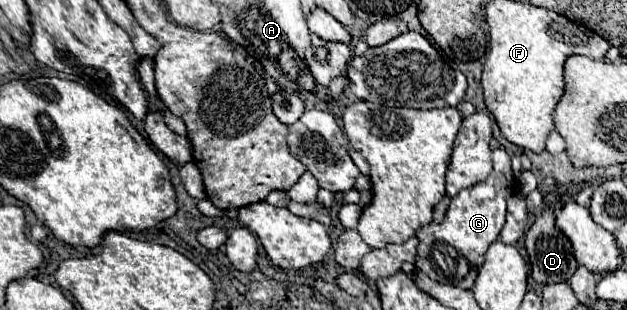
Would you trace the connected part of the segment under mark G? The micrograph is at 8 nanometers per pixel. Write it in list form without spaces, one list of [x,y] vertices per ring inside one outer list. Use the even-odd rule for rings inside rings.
[[[496,148],[492,154],[492,160],[494,160],[494,170],[492,170],[490,178],[486,178],[484,182],[478,182],[476,186],[460,190],[452,198],[452,204],[450,204],[442,224],[432,222],[432,224],[420,228],[416,234],[420,240],[416,260],[422,256],[430,256],[430,252],[434,252],[434,256],[430,256],[432,272],[424,270],[424,274],[428,274],[436,282],[448,282],[448,284],[470,290],[476,282],[478,268],[484,264],[484,254],[486,254],[488,246],[492,242],[496,242],[500,236],[500,230],[506,222],[504,220],[506,200],[514,194],[516,178],[512,174],[510,156],[504,150]]]

